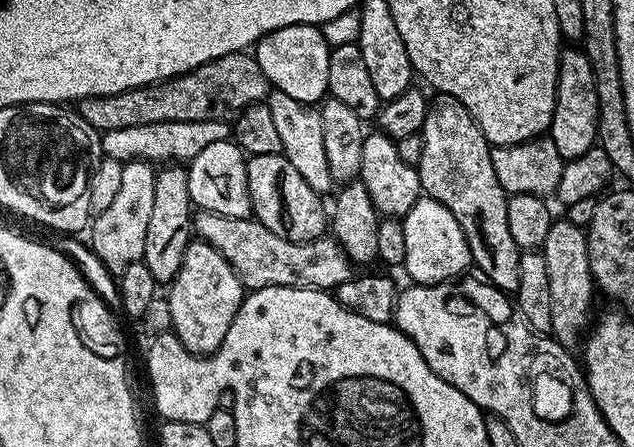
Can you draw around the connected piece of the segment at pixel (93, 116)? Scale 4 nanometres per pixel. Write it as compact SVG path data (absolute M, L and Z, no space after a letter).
M244 50L205 62L191 72L174 76L172 80L158 80L155 84L125 90L121 94L85 98L78 101L77 111L100 134L157 122L231 122L249 106L264 103L268 91L269 85L265 74L261 74L261 66L257 66L250 51Z

